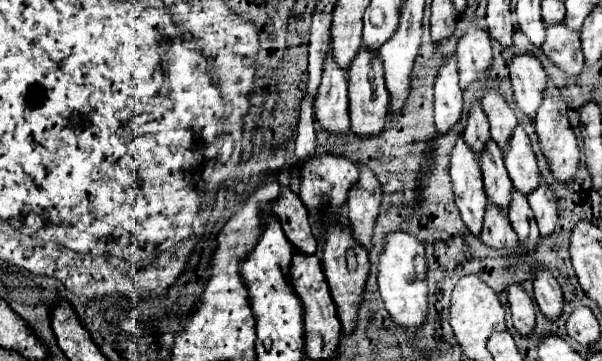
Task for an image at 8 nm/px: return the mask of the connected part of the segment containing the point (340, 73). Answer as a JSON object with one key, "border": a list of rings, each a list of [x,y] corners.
{"border":[[[328,54],[324,60],[322,82],[314,100],[314,112],[324,130],[328,132],[350,130],[346,70],[334,62],[332,54]]]}

